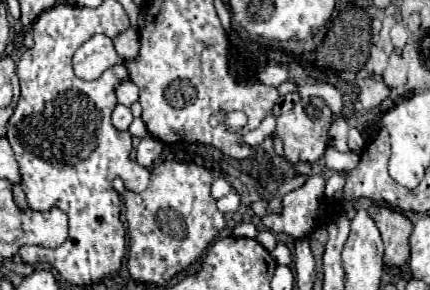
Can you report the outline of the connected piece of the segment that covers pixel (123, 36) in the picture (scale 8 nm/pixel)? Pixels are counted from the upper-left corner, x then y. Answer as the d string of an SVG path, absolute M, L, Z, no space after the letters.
M129 27L127 31L119 33L113 39L113 45L117 49L117 53L125 59L135 59L139 53L139 31L135 27Z

